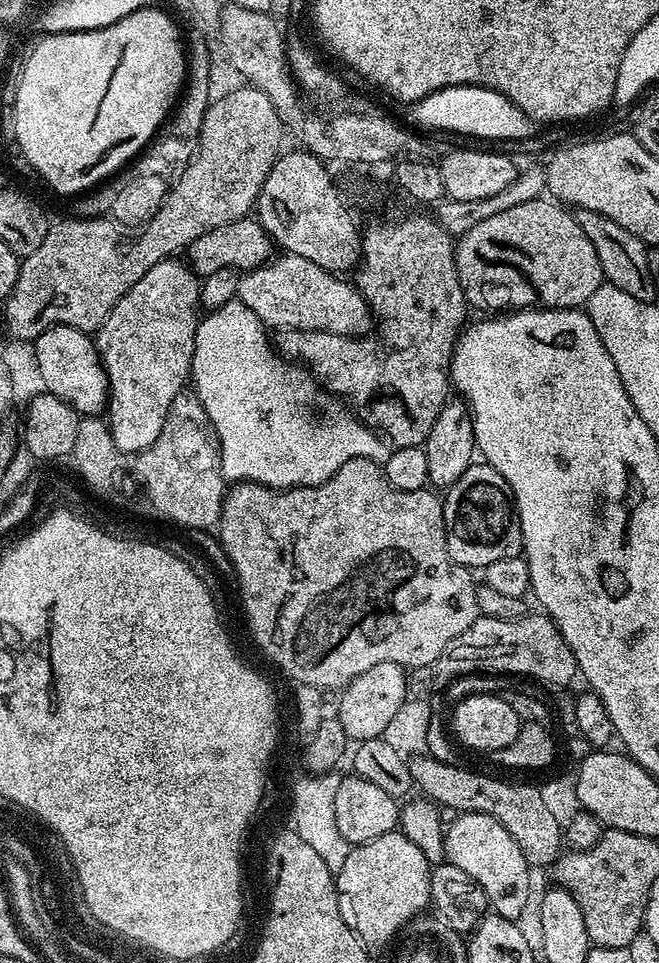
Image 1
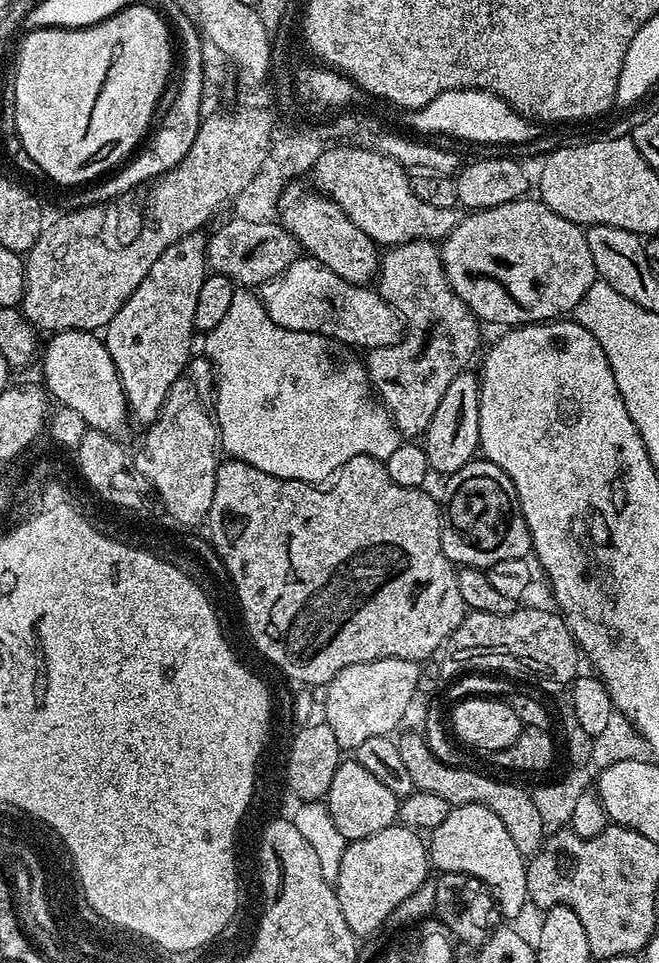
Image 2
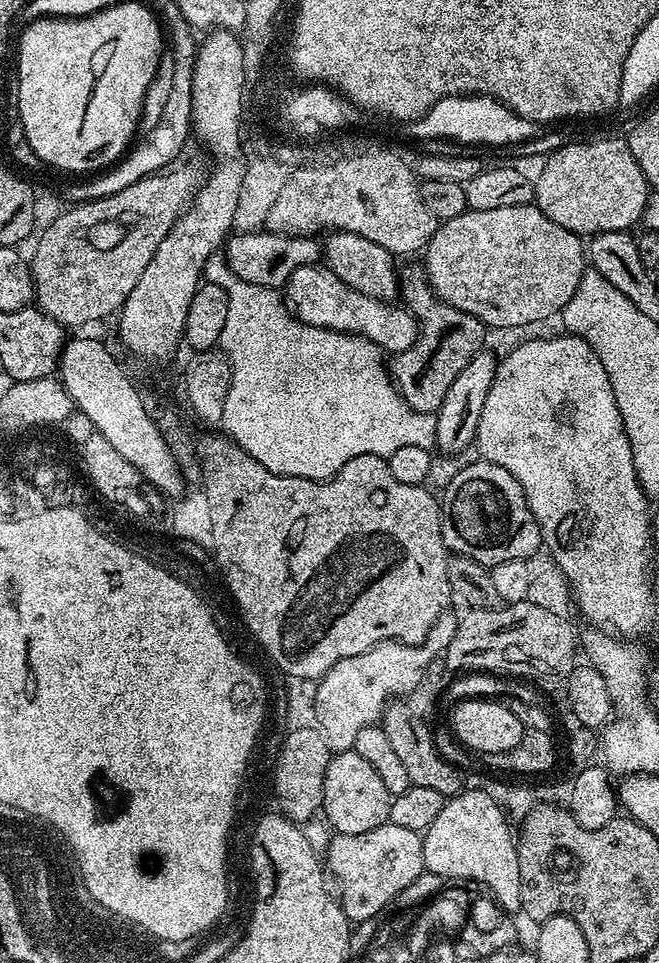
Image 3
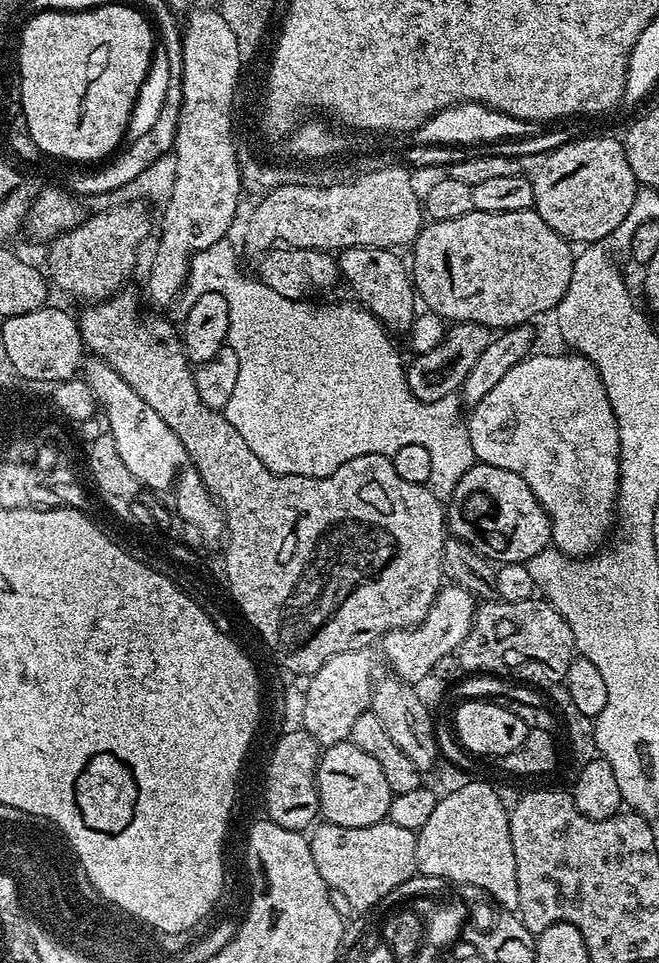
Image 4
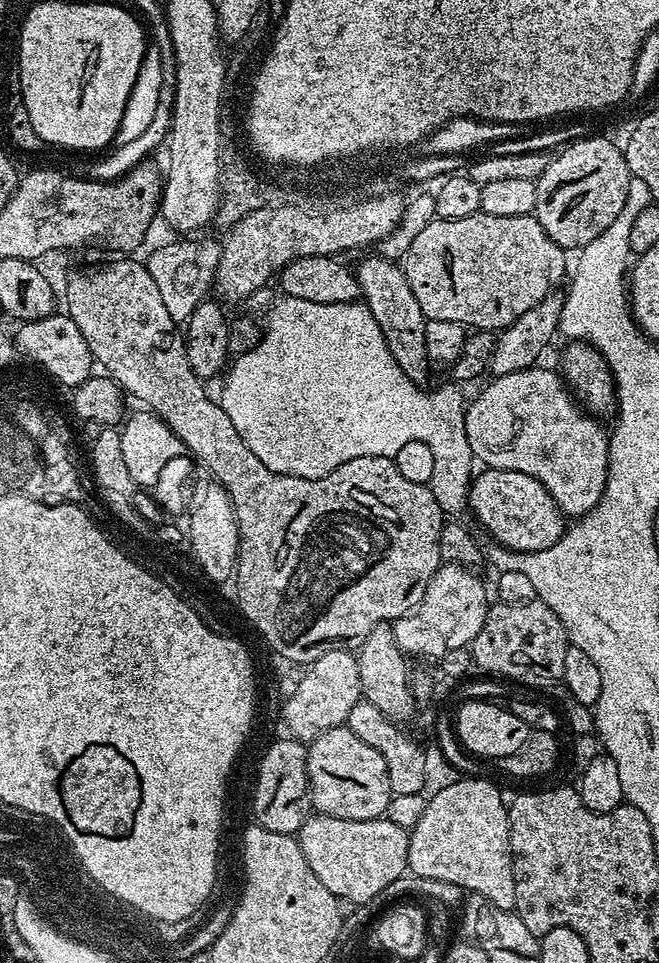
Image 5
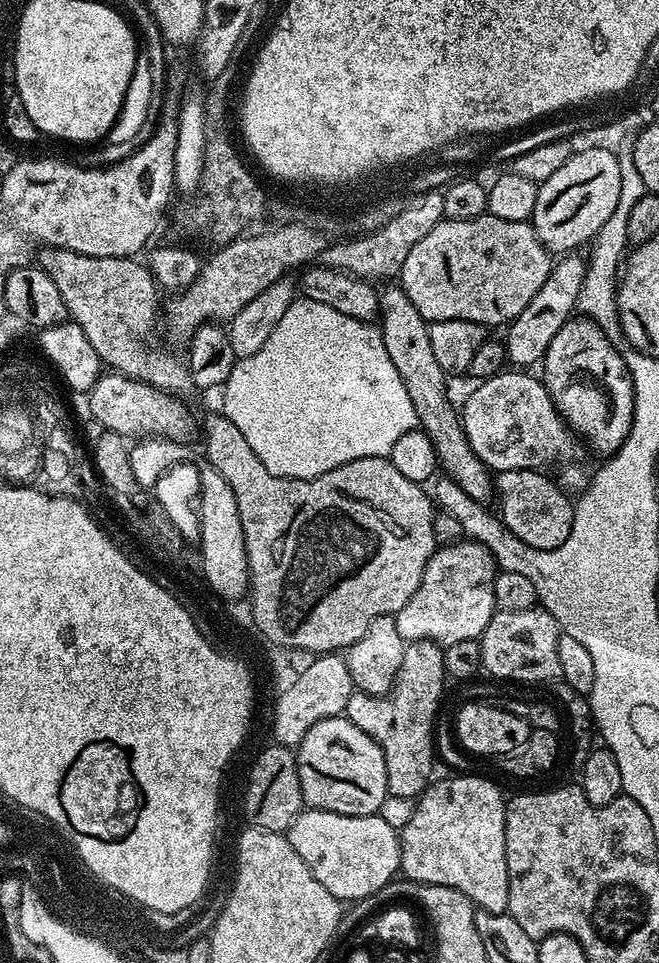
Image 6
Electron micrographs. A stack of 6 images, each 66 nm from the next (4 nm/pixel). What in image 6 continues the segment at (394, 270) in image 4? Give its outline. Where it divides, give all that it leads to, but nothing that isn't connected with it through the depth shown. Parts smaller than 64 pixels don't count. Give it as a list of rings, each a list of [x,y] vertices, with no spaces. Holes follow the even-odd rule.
[[[380,288],[378,292],[380,310],[378,313],[378,327],[382,338],[386,342],[386,350],[390,353],[390,362],[402,374],[402,382],[406,385],[406,394],[410,394],[410,402],[414,402],[416,419],[419,427],[430,438],[436,451],[436,459],[443,475],[452,480],[470,498],[479,504],[487,505],[494,496],[494,476],[488,465],[484,464],[474,454],[470,442],[464,433],[464,421],[461,413],[448,401],[448,384],[446,373],[438,364],[431,350],[431,334],[429,321],[418,314],[414,302],[404,293],[403,288]]]

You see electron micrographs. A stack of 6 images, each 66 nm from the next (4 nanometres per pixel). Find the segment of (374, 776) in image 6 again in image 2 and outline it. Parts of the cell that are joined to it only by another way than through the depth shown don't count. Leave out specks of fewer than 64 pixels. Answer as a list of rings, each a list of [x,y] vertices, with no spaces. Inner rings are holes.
[[[355,758],[341,759],[338,770],[334,770],[334,782],[330,782],[326,803],[330,818],[334,818],[334,826],[338,826],[338,834],[342,834],[345,842],[370,838],[370,834],[378,834],[378,830],[386,830],[398,820],[398,798]]]

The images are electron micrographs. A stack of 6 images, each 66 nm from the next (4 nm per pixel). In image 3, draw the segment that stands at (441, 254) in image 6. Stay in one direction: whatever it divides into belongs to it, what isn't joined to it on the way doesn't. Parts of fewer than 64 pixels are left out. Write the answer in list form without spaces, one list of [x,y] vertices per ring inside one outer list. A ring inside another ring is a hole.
[[[535,203],[501,206],[498,210],[469,210],[458,214],[458,218],[445,220],[423,249],[423,256],[424,275],[436,299],[474,314],[489,329],[524,328],[551,316],[559,317],[566,302],[574,298],[574,290],[578,290],[578,282],[582,282],[586,271],[585,241],[558,226],[558,222],[550,222]]]

